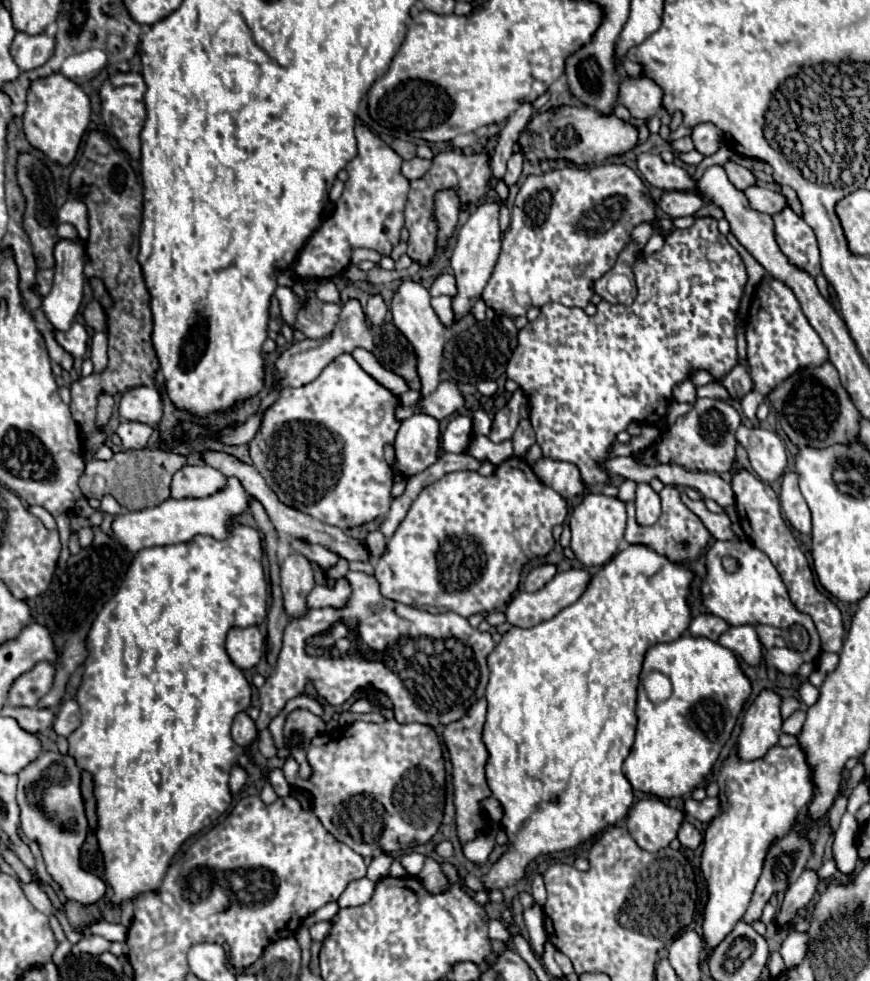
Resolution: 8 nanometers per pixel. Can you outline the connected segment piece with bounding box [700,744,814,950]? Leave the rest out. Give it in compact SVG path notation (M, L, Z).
M776 744L762 758L752 762L740 760L738 754L730 754L720 766L718 786L720 782L726 804L720 804L720 814L712 818L704 832L700 864L710 892L702 924L708 950L712 950L714 944L720 944L724 936L732 932L734 924L742 920L762 874L768 848L790 830L798 812L814 794L812 774L800 746L782 748Z

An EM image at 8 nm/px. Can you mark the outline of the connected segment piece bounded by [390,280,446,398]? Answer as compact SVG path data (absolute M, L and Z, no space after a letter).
M410 280L402 282L398 292L392 298L390 310L392 310L392 316L394 316L396 328L406 336L406 340L414 348L414 354L416 354L416 360L418 360L416 368L418 368L418 376L420 376L420 382L422 382L420 398L424 398L424 396L432 394L436 390L436 386L440 384L440 364L442 364L442 350L444 350L444 342L446 342L446 328L430 306L428 290L418 282L410 282Z

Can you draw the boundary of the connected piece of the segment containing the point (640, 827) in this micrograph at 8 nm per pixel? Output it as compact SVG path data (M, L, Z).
M644 798L644 800L640 800L636 806L630 808L628 818L626 818L626 826L628 826L630 836L646 852L658 852L658 850L666 848L676 838L678 824L682 824L682 812L676 810L676 808L666 806L658 798Z

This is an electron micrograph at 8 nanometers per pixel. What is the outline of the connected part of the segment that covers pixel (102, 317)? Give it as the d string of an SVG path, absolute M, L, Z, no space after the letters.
M92 300L84 308L82 316L84 316L84 322L86 322L88 328L92 328L92 330L106 330L106 314L104 314L104 310L102 310L102 306L98 302Z

